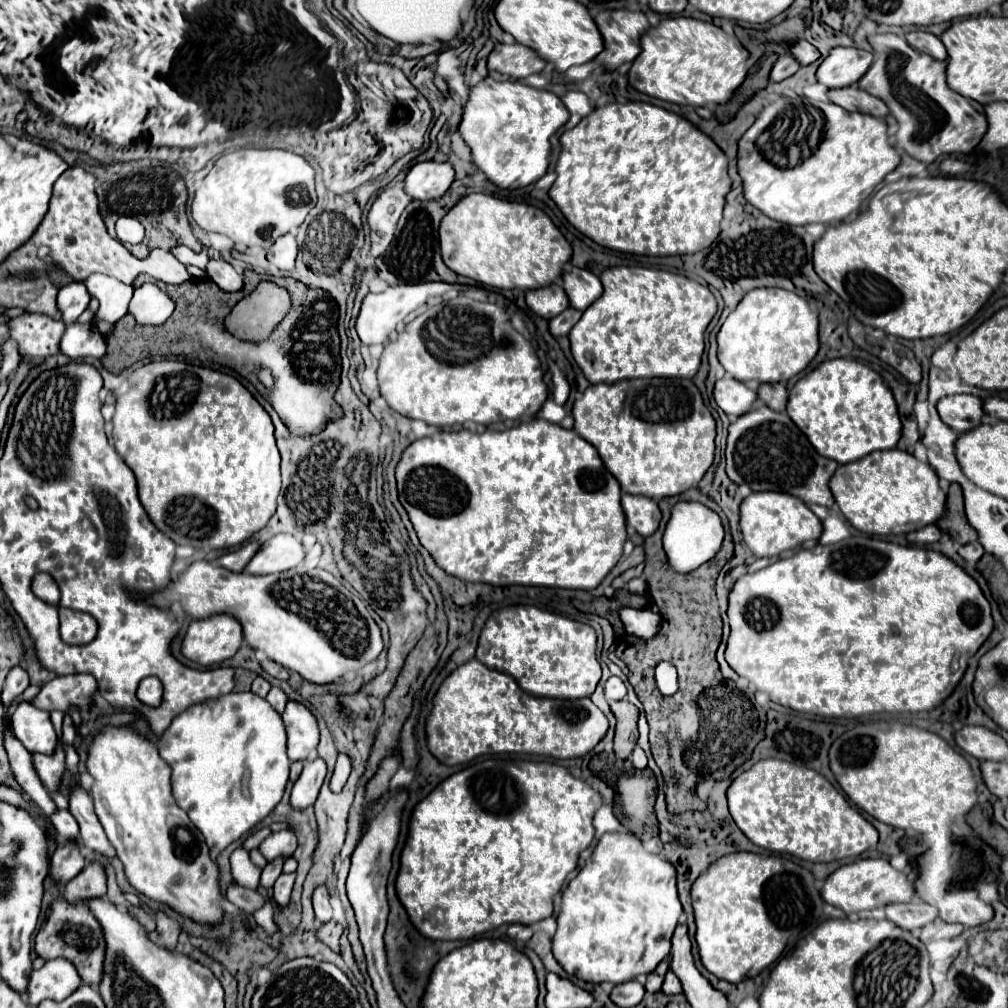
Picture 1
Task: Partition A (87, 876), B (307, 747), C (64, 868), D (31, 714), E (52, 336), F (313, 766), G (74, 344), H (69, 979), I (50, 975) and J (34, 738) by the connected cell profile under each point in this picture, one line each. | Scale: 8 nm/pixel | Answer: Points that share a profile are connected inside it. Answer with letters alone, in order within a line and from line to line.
A
B
C
D J
E
F
G
H I

